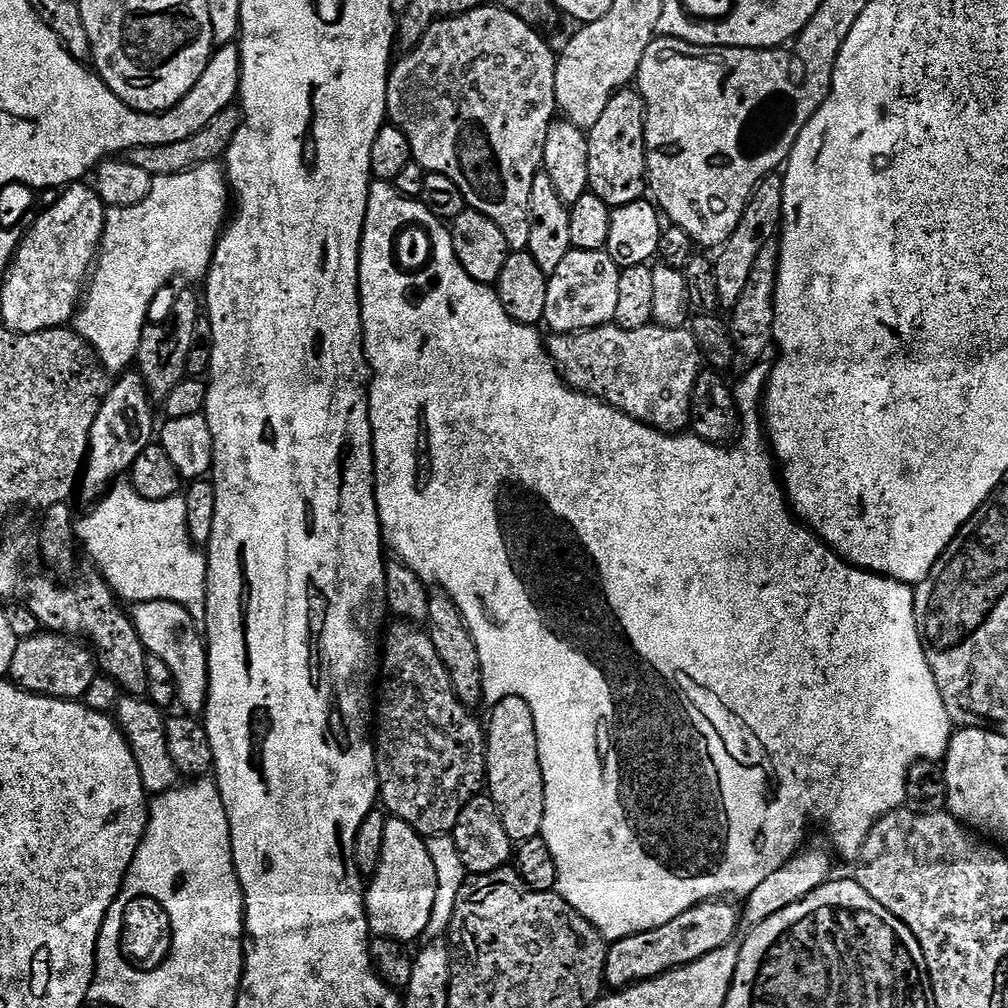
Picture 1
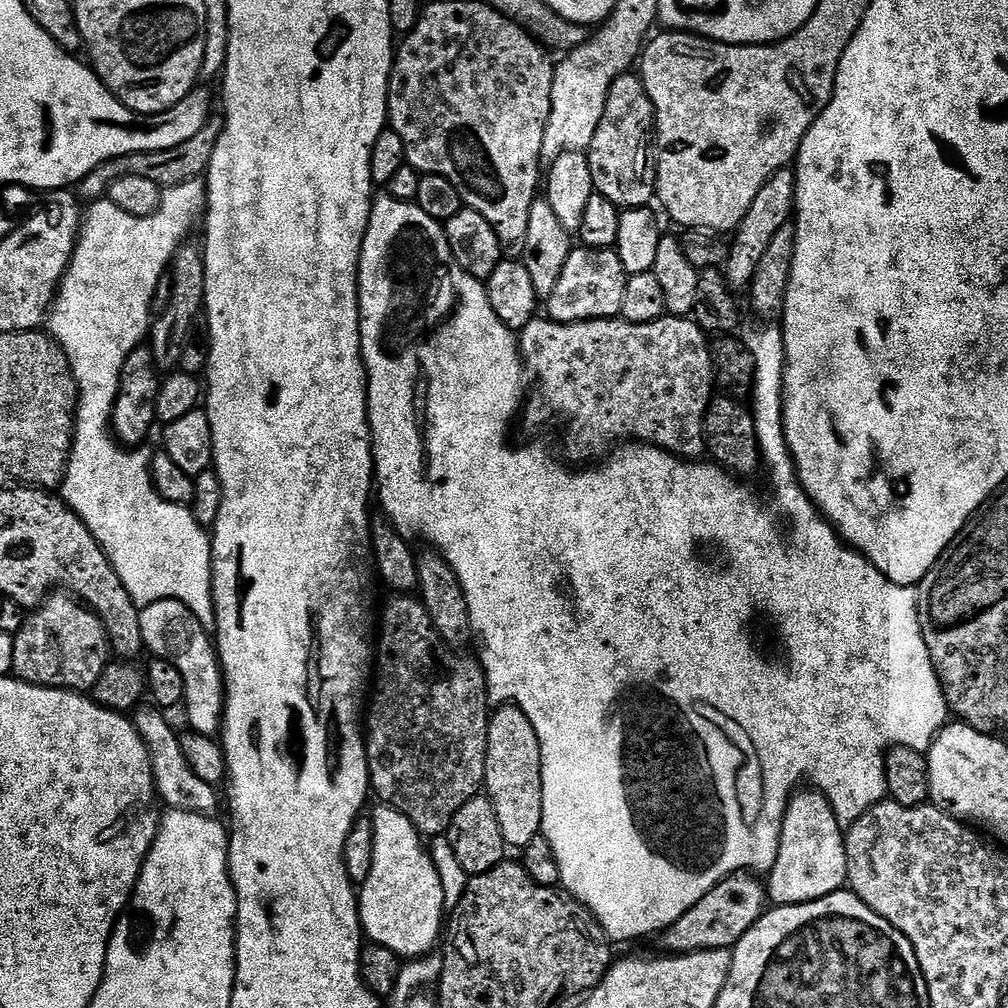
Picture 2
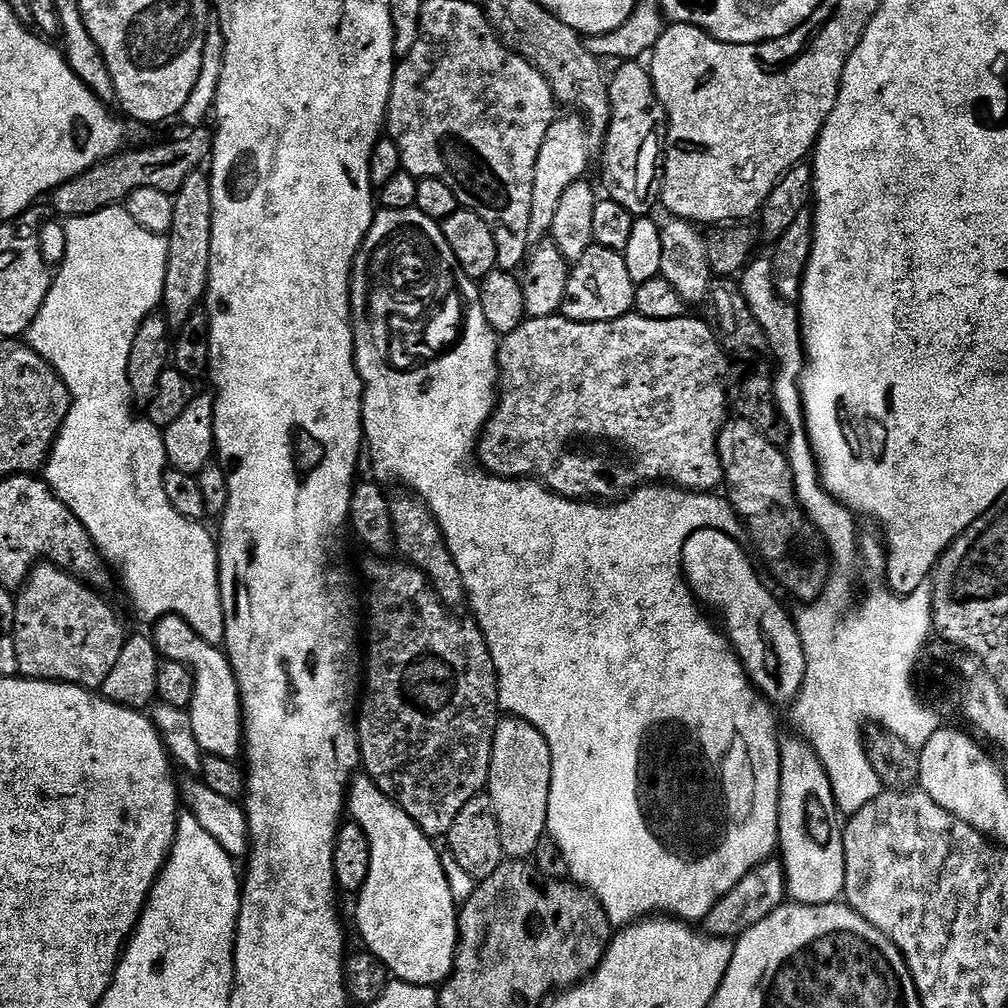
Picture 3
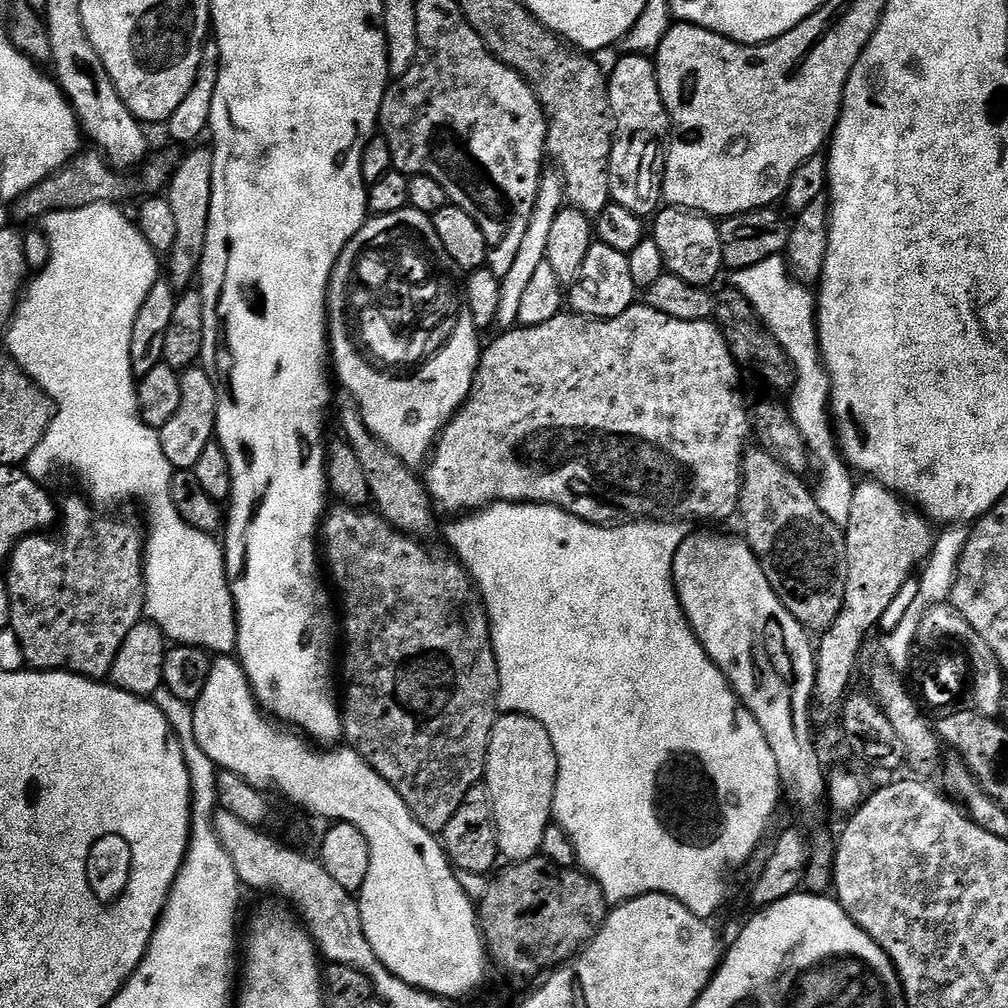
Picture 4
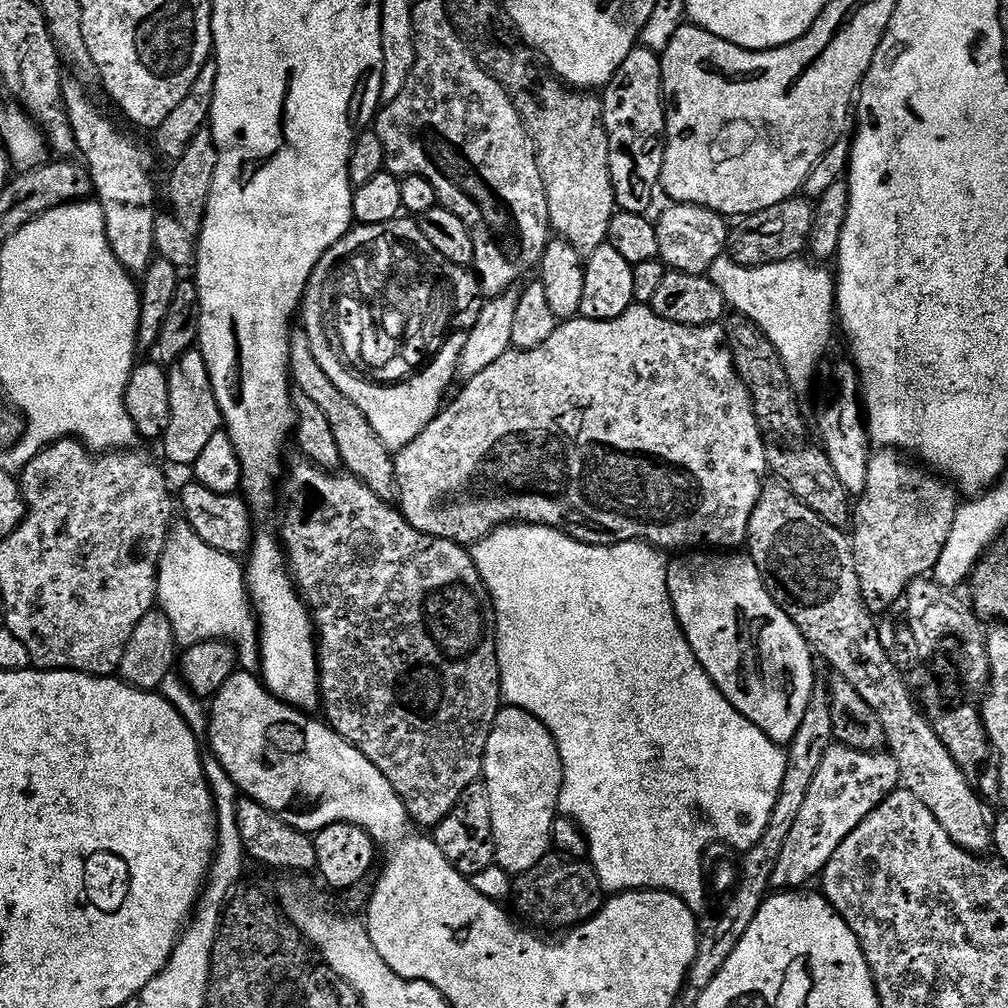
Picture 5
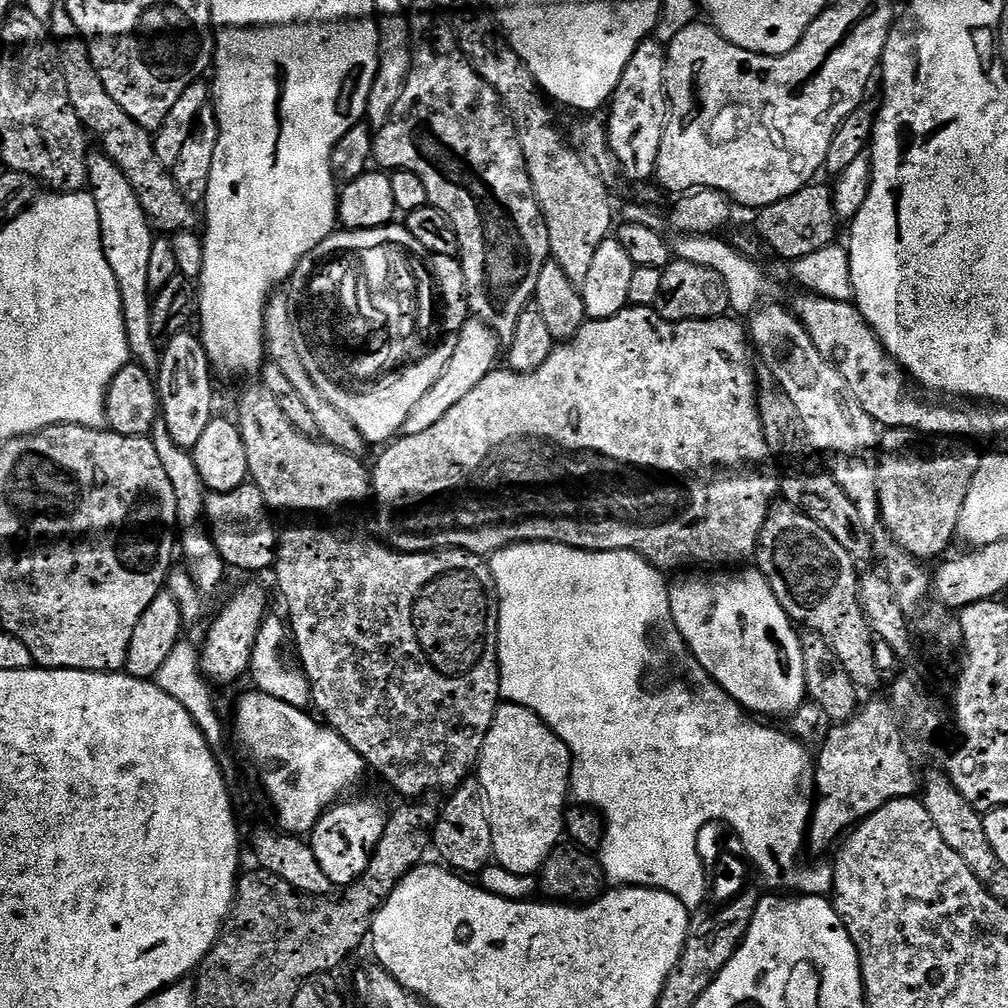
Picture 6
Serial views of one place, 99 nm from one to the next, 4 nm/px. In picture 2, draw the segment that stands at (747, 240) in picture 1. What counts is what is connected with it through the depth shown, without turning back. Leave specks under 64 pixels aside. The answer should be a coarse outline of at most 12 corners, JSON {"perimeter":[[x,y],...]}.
{"perimeter":[[796,173],[758,190],[730,240],[729,289],[751,289],[770,238],[796,211]]}

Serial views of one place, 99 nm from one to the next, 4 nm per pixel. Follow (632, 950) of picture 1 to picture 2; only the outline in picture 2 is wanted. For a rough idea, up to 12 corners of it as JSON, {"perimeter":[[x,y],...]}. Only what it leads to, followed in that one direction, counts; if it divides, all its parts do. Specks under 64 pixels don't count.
{"perimeter":[[718,882],[662,939],[672,954],[731,950],[760,921],[766,884]]}

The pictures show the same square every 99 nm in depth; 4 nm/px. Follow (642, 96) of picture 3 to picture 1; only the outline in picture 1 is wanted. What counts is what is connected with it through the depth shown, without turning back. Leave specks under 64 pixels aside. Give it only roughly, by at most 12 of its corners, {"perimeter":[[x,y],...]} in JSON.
{"perimeter":[[610,98],[587,129],[589,189],[611,208],[646,192],[644,100]]}

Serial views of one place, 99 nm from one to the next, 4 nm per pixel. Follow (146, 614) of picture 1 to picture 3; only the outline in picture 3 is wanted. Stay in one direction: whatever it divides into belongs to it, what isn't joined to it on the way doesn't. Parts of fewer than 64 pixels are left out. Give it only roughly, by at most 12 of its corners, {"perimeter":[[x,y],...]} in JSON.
{"perimeter":[[180,616],[150,637],[196,676],[187,711],[202,753],[236,760],[244,718],[227,655]]}

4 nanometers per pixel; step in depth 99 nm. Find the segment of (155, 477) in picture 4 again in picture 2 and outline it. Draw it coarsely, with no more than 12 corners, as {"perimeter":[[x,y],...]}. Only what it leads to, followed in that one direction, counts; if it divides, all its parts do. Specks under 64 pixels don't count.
{"perimeter":[[89,203],[46,324],[78,389],[64,503],[130,598],[216,627],[212,542],[111,429],[122,366],[203,217]]}

